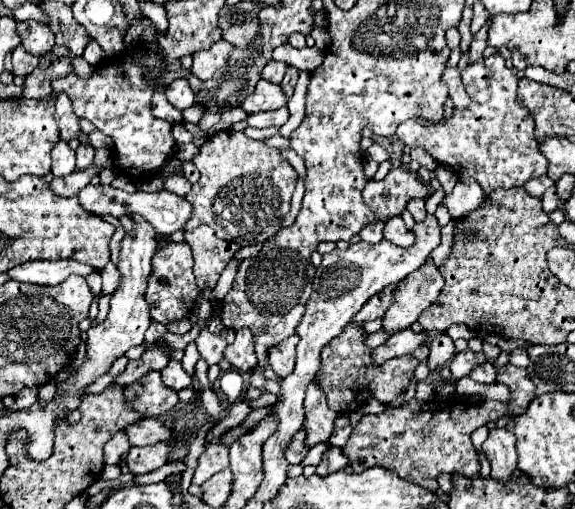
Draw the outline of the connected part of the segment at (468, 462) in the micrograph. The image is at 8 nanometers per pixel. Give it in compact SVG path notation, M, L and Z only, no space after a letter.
M506 364L502 368L498 368L498 374L496 374L496 382L500 384L506 384L510 388L510 400L508 402L494 402L494 400L486 400L482 398L482 402L472 402L470 398L466 396L450 396L450 400L446 398L434 398L434 400L416 400L412 398L410 402L402 404L400 408L386 408L379 414L366 414L362 416L362 420L358 422L358 426L352 430L346 446L342 448L344 450L344 456L350 458L350 466L354 472L364 472L368 468L374 468L374 466L380 466L380 468L390 468L394 470L400 478L404 480L410 480L410 482L416 482L432 492L438 490L438 476L442 472L448 472L448 474L460 474L460 476L466 476L466 478L476 478L480 474L480 462L478 462L478 456L476 456L476 450L472 446L472 438L470 434L480 428L480 426L486 426L488 422L496 422L498 418L502 416L520 416L528 410L528 404L530 400L534 400L534 382L528 378L528 372L524 368L518 368L518 366L512 366L512 364Z

